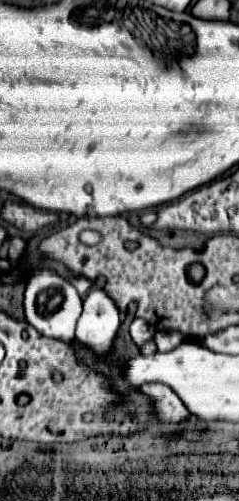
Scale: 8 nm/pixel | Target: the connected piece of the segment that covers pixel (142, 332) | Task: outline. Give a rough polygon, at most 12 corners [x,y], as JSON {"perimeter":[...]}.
{"perimeter":[[133,319],[129,333],[141,347],[153,337],[145,319]]}

